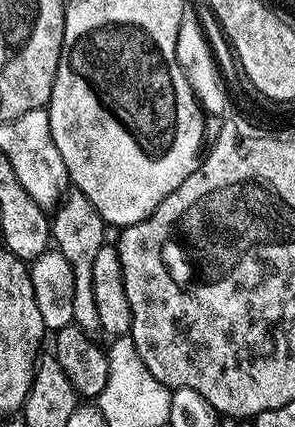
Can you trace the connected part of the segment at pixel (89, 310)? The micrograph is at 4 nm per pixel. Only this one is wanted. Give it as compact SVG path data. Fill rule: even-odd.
M77 190L71 191L65 203L53 213L50 225L50 235L56 250L68 260L68 266L72 268L72 278L76 282L76 295L72 305L73 324L91 334L102 332L100 314L96 314L96 302L92 298L92 262L96 262L97 252L107 243L106 231L108 225L96 206L92 206L92 202L88 202L88 198L84 198L84 194Z

